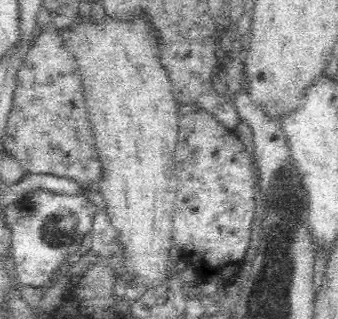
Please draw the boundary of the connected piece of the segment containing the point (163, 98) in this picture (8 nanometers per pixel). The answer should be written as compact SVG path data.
M105 18L101 23L82 24L76 21L72 28L59 32L79 66L83 98L87 105L88 125L94 139L98 157L98 193L104 202L108 225L115 231L114 248L108 251L90 251L79 263L69 265L67 277L85 275L91 267L104 267L115 276L118 287L127 283L133 292L129 299L140 298L152 290L160 289L171 277L172 258L177 253L174 211L178 202L176 164L176 134L179 114L176 101L170 94L171 84L160 68L160 61L152 56L152 37L132 18L132 22L118 22Z

